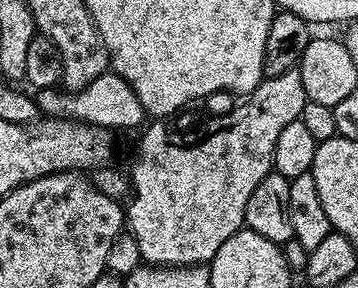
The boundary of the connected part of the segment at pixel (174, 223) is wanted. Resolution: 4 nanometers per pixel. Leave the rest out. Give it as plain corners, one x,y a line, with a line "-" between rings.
294,70
276,79
264,79
258,89
251,92
249,97
244,98
242,103
243,107
233,108
228,115
219,115
216,119
209,120
200,131
187,131
184,135
171,124
171,121
151,121
151,124
149,124
150,122
146,124
147,132
144,133
143,140
139,143
139,156
135,159
135,168
130,168
129,171
133,194
125,207
125,223
129,228
129,233
141,249
144,264
170,265
172,267
210,264
217,249
221,249
221,245
225,245
225,241
229,241
229,237
233,237
233,233
244,230
243,218
245,217
245,205
249,205
249,196
253,194
253,189
257,189
257,185
261,185
265,176
272,174
273,149
277,149
277,136
280,135
281,129
285,129
285,125
299,119
301,109
305,109
308,102
305,89
301,85
299,72

